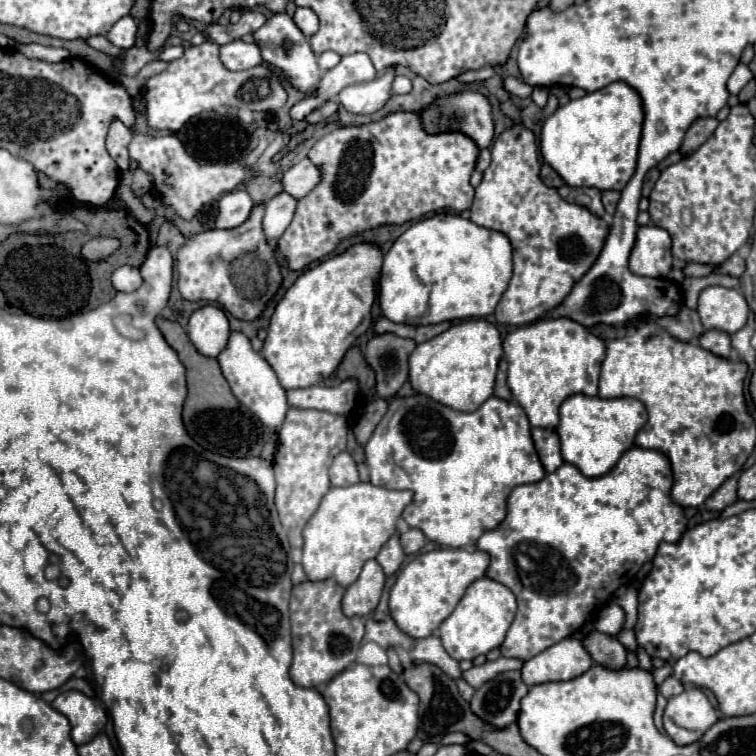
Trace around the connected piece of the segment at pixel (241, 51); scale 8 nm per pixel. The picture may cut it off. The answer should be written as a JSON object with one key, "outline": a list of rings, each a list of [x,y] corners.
{"outline":[[[231,41],[227,45],[221,45],[219,59],[231,71],[251,69],[255,65],[261,65],[263,61],[259,47],[255,43],[245,43],[245,41]]]}

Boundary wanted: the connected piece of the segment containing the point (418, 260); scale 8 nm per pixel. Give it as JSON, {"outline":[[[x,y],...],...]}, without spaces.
{"outline":[[[439,213],[413,223],[385,253],[379,275],[379,307],[393,323],[437,325],[453,319],[487,317],[495,311],[511,279],[511,243],[499,231],[477,227],[455,213]]]}

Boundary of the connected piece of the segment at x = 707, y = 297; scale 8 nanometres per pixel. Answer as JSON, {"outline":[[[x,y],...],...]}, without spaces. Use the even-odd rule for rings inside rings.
{"outline":[[[713,285],[701,291],[697,313],[705,331],[717,329],[733,335],[747,323],[749,307],[737,289]]]}

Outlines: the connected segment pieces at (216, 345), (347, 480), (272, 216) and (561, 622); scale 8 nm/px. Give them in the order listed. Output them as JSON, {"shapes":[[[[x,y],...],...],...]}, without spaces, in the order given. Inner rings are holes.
{"shapes":[[[[205,305],[189,319],[189,339],[205,357],[217,357],[229,341],[229,319],[219,307]]],[[[343,451],[339,453],[331,467],[329,467],[329,477],[331,477],[331,485],[333,487],[341,487],[341,485],[355,485],[359,483],[359,473],[357,473],[357,465],[353,461],[353,457]]],[[[279,193],[271,201],[267,201],[263,215],[263,233],[269,247],[275,247],[283,231],[289,227],[295,207],[297,207],[297,199],[285,193]]],[[[631,447],[619,463],[603,477],[585,477],[581,471],[563,463],[555,473],[545,475],[537,483],[519,485],[507,499],[505,519],[477,539],[477,549],[489,553],[491,563],[487,577],[505,583],[517,597],[517,615],[501,645],[503,657],[531,659],[547,647],[569,637],[585,623],[593,621],[599,607],[605,605],[621,585],[629,585],[643,563],[651,561],[659,543],[675,543],[681,539],[687,519],[683,509],[669,497],[673,487],[673,471],[669,459],[651,449]]]]}

